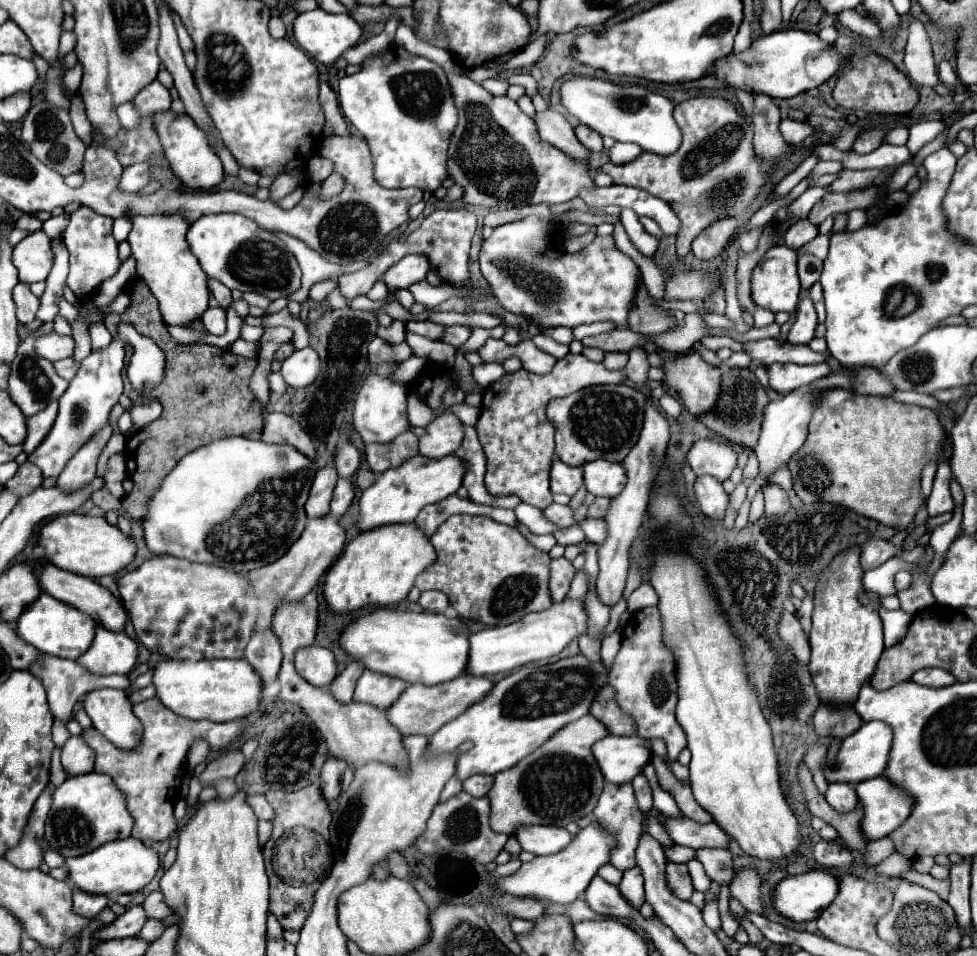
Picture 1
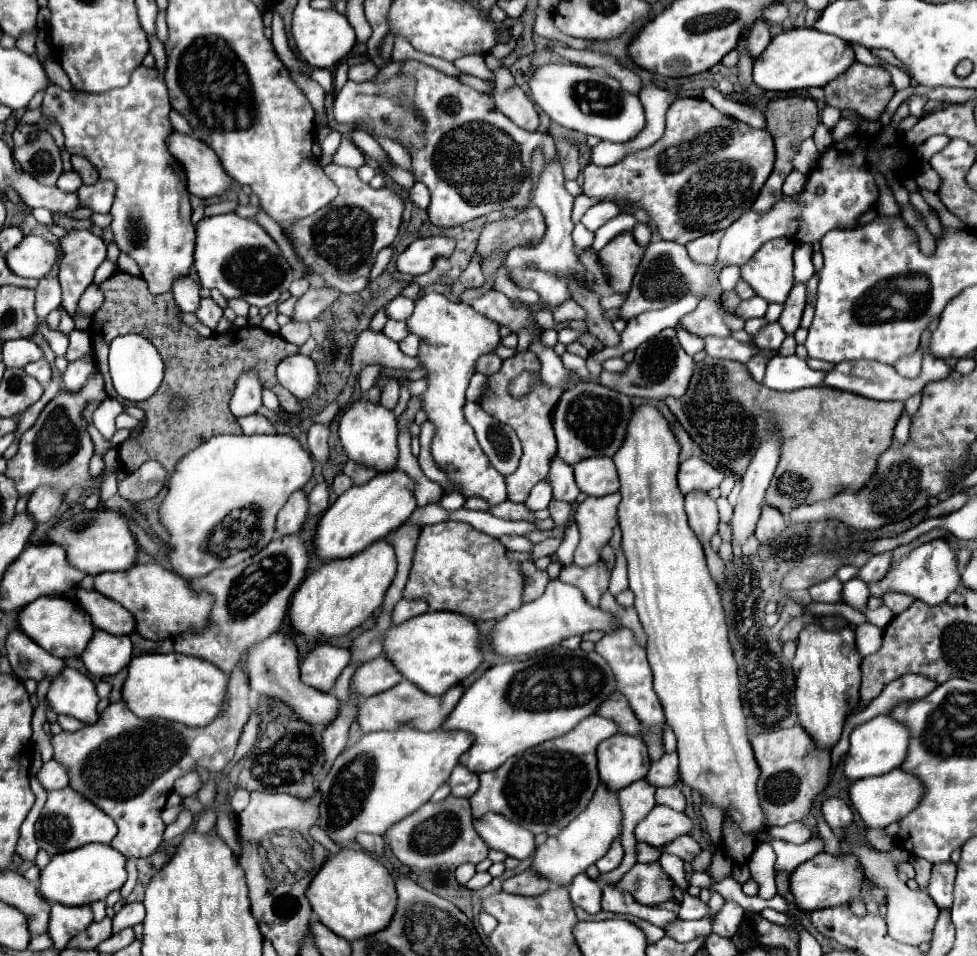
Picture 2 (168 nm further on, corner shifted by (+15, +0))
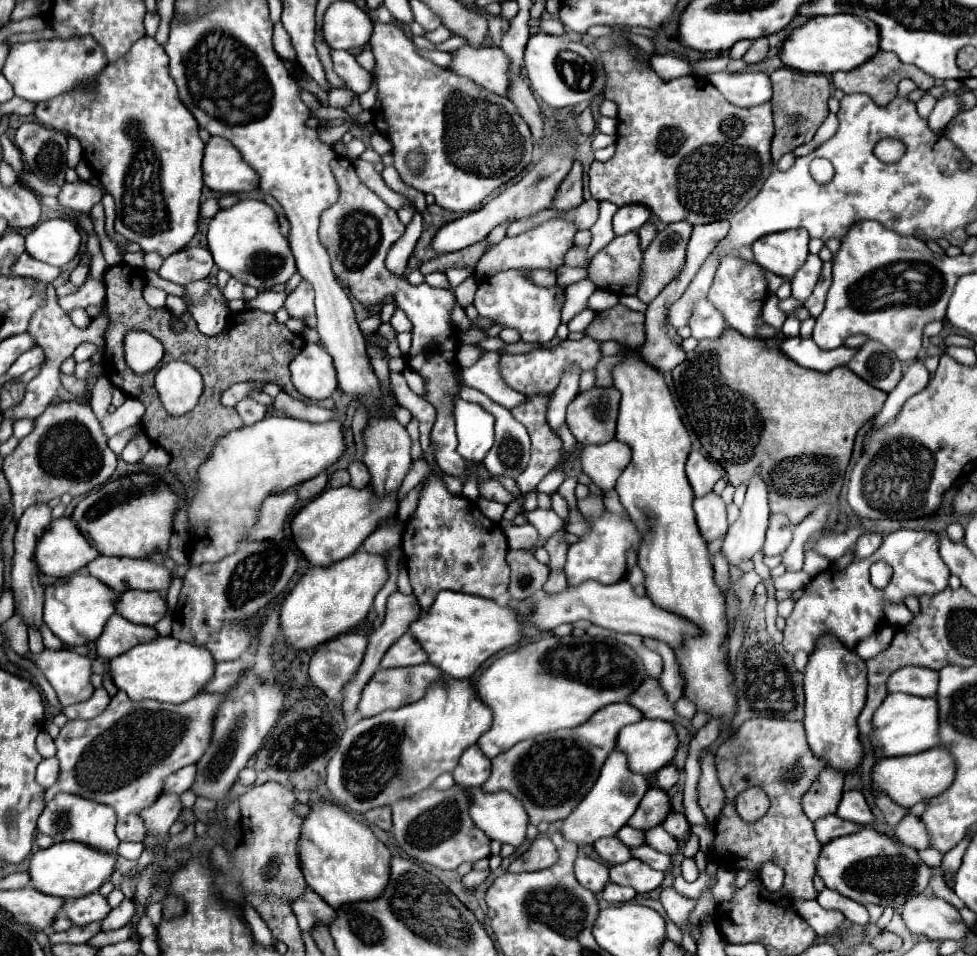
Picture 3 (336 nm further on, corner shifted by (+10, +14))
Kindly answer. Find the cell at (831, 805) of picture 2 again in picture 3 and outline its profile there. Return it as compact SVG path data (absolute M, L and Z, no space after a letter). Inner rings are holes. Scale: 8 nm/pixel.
M847 790L843 792L843 798L837 808L837 816L843 820L851 820L857 824L869 824L873 822L873 814L859 790Z

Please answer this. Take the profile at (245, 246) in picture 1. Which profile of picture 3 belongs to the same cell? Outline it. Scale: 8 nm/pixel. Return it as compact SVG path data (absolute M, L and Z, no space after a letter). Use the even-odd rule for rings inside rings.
M243 198L231 208L219 210L207 232L207 248L219 270L229 272L233 278L257 290L273 290L273 286L285 286L295 274L295 260L287 238L279 230L275 210L263 200Z

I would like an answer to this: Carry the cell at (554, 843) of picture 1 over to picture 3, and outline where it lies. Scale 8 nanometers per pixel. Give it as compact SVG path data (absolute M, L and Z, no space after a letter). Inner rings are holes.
M467 788L471 798L469 814L491 840L499 840L501 844L521 846L525 842L527 832L527 812L515 796L509 792L481 792L481 788Z

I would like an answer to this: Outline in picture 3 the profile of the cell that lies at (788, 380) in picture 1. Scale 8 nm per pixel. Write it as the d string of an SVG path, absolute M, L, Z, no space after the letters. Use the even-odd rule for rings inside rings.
M801 336L787 338L779 350L783 356L793 360L797 366L817 370L817 372L829 372L837 366L843 366L855 354L855 350L845 348L845 346L835 348L835 350L821 350L817 348L817 344L813 344L811 338L803 340Z

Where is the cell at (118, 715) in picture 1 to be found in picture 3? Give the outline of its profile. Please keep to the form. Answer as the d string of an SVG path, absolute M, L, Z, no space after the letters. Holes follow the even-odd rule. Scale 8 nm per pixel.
M43 650L41 654L29 654L27 658L41 668L57 692L61 706L85 702L93 696L91 660L87 656L81 656L75 650Z

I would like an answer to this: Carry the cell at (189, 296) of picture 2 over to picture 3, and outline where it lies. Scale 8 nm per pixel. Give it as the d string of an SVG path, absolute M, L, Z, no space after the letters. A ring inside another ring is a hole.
M189 246L165 258L163 266L159 268L159 276L175 284L187 286L191 282L205 280L211 268L213 268L213 258L209 256L209 250Z

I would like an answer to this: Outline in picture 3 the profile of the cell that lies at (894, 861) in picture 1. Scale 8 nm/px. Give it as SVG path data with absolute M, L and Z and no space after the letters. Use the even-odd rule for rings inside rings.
M933 848L918 851L919 858L922 862L931 868L938 868L941 865L942 853Z

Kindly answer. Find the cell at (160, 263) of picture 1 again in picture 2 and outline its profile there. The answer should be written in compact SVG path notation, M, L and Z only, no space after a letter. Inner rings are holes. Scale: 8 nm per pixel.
M138 66L132 72L128 86L108 90L104 94L62 90L60 86L52 84L44 94L42 118L38 122L44 128L50 122L58 124L66 138L66 150L70 154L78 154L90 160L92 166L98 170L100 180L112 180L116 184L114 204L110 208L110 214L112 214L110 230L114 234L114 244L124 254L136 260L142 272L142 278L148 282L148 288L152 290L152 294L170 292L174 278L188 274L194 262L194 242L196 242L194 224L190 220L192 206L190 206L190 194L186 188L186 174L184 174L184 168L178 164L178 160L170 154L166 146L168 136L174 132L174 126L168 118L170 110L172 108L168 102L168 90L166 90L164 78L158 74L156 68Z

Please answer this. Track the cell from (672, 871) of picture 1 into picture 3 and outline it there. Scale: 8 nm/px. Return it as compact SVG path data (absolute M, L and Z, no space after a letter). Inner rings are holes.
M631 858L631 860L611 868L611 882L619 884L619 886L631 886L639 894L659 888L663 878L665 878L663 872L649 868L643 860L637 860L637 858Z

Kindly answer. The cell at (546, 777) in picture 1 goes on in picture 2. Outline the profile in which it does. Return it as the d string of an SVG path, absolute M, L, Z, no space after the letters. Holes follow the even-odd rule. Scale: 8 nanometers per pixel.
M598 714L584 718L572 732L558 736L554 740L548 740L540 746L534 746L522 754L516 754L512 758L508 758L500 768L492 770L492 772L482 772L480 774L480 788L478 792L470 798L470 806L472 806L472 816L480 818L486 812L496 812L506 816L512 822L518 822L520 826L524 826L526 830L530 830L532 834L542 834L546 832L550 826L556 824L556 814L558 814L558 828L564 828L568 822L572 822L592 800L598 784L600 784L600 776L598 776L598 766L596 766L596 748L602 740L618 734L620 728L616 726L616 722L600 718Z

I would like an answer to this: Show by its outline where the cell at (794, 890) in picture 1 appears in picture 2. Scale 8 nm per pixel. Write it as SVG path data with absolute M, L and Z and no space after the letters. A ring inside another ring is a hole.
M818 854L812 860L800 864L790 878L790 890L796 898L796 904L800 906L800 910L804 912L812 912L818 908L828 908L828 906L842 906L842 904L850 904L854 900L866 902L864 898L864 886L870 886L870 894L872 900L878 906L886 904L886 892L884 888L878 888L872 880L868 880L864 876L864 870L858 864L858 858L852 854L844 854L844 856L832 856L832 854Z

